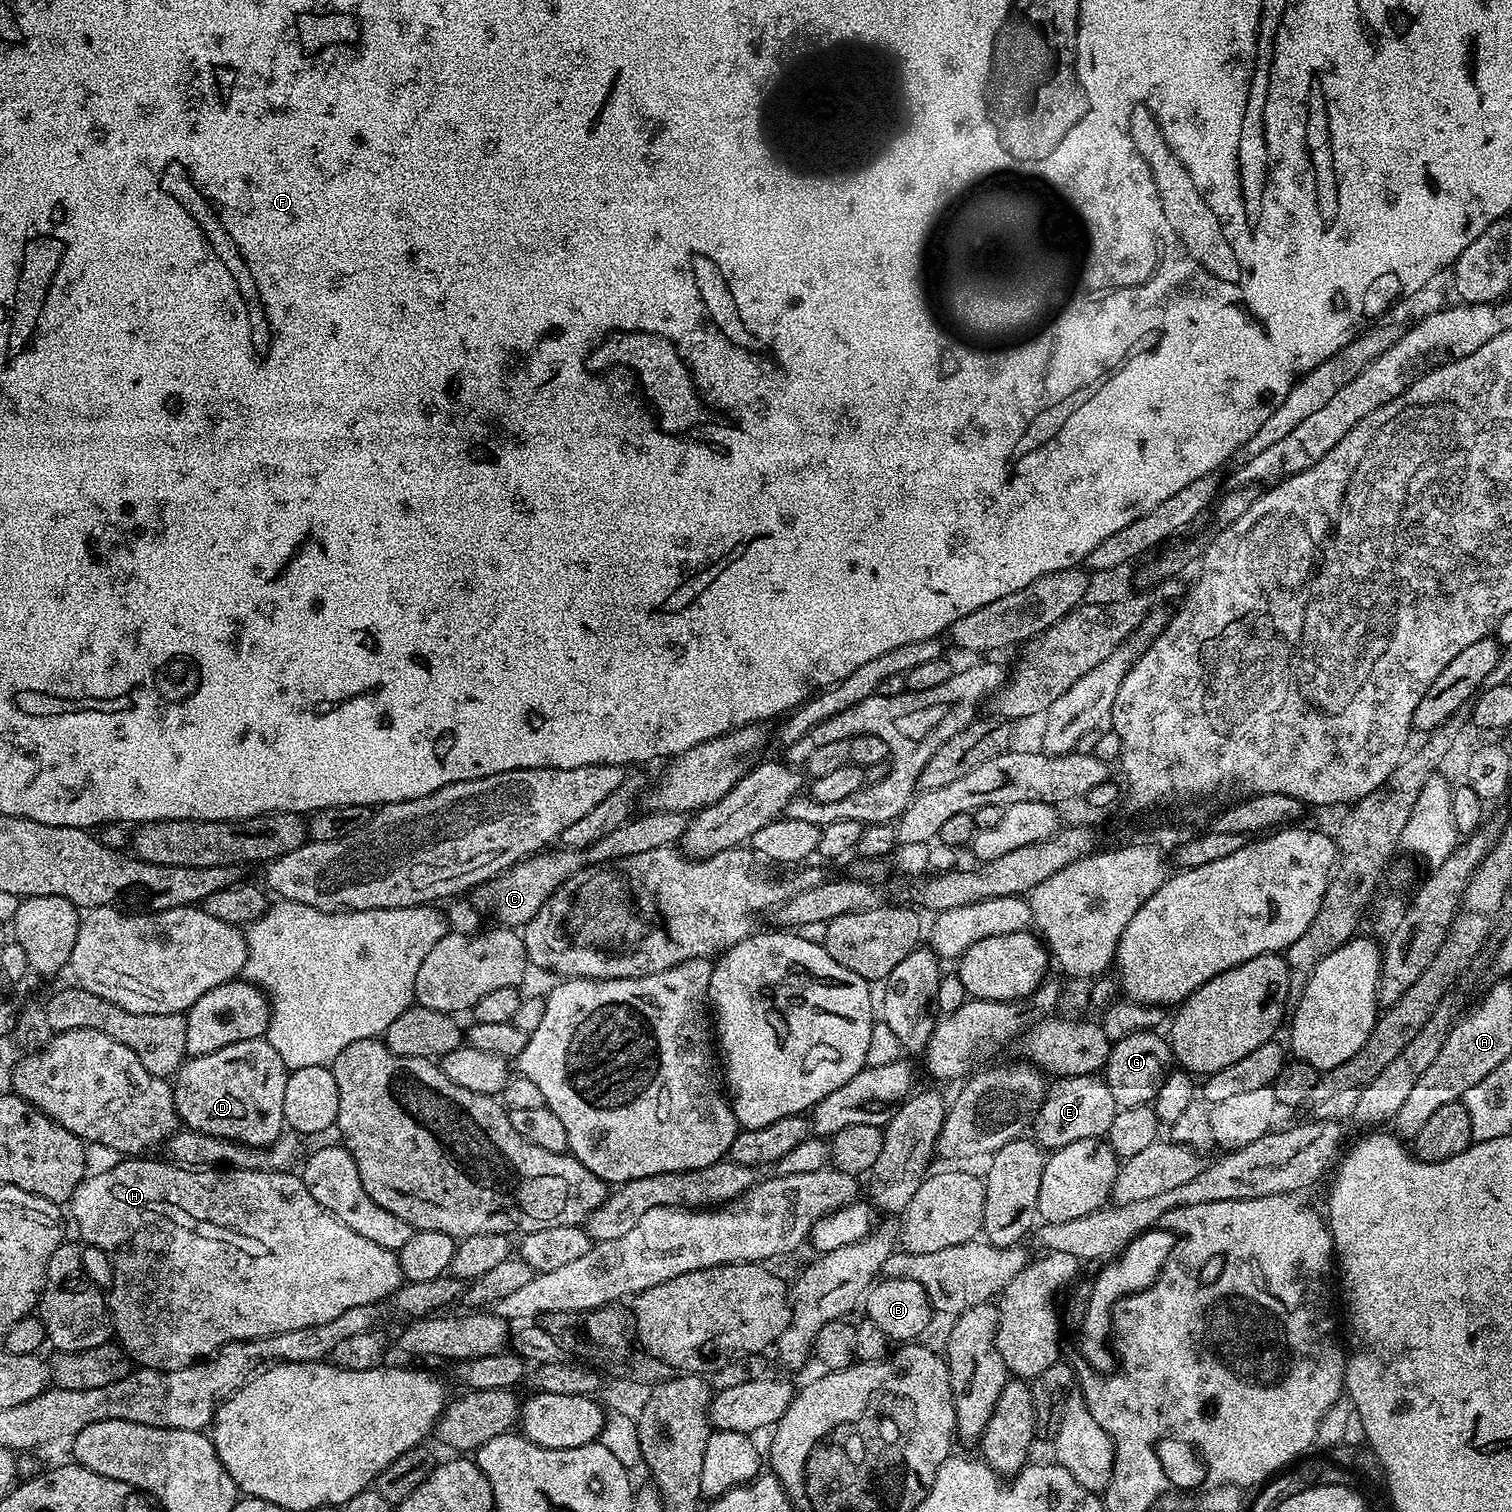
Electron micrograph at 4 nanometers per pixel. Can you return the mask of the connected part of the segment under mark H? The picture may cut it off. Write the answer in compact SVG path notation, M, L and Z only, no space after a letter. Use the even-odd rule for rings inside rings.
M124 1158L121 1159L121 1164L116 1164L113 1168L106 1169L105 1172L94 1173L95 1171L93 1171L91 1174L85 1175L84 1181L76 1187L70 1201L72 1216L76 1219L76 1228L80 1231L81 1238L86 1243L101 1248L108 1255L109 1262L113 1264L112 1293L109 1291L106 1296L110 1323L115 1339L120 1347L127 1352L128 1359L132 1361L133 1365L141 1368L153 1368L156 1371L182 1370L183 1367L190 1367L191 1364L211 1357L230 1342L258 1340L261 1336L286 1334L286 1330L302 1330L306 1326L322 1326L322 1322L331 1322L334 1318L338 1318L338 1314L343 1314L345 1310L350 1310L354 1306L380 1304L384 1302L387 1296L389 1299L402 1283L399 1255L386 1250L382 1246L377 1246L374 1242L366 1242L366 1238L362 1238L362 1234L354 1234L354 1230L350 1230L350 1226L346 1226L346 1222L338 1222L338 1218L334 1218L334 1214L330 1214L330 1210L318 1206L318 1202L314 1202L314 1194L310 1194L310 1190L306 1190L303 1175L296 1173L295 1176L295 1171L262 1172L260 1170L246 1170L245 1168L193 1170L182 1168L179 1164L165 1162L163 1159L161 1159L162 1161L148 1159L152 1158ZM178 1206L188 1208L188 1212L192 1212L192 1214L194 1214L194 1210L198 1210L198 1214L202 1218L208 1218L208 1220L230 1220L232 1228L244 1230L250 1236L254 1236L256 1240L262 1240L264 1244L262 1244L260 1250L268 1252L264 1262L258 1262L258 1266L252 1268L252 1270L232 1274L232 1276L230 1276L230 1272L228 1272L228 1276L222 1272L220 1278L212 1270L196 1268L196 1266L190 1266L186 1262L182 1264L182 1260L178 1264L178 1256L182 1258L182 1254L178 1250L164 1250L164 1236L166 1236L164 1226L170 1224L170 1208L172 1208L172 1224L176 1228L188 1232L188 1214L184 1214Z

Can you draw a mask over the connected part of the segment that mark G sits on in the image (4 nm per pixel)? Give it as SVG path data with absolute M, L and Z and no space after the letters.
M1156 1030L1135 1032L1113 1043L1102 1078L1110 1086L1110 1094L1114 1094L1114 1102L1120 1108L1152 1104L1158 1090L1162 1090L1162 1082L1168 1077L1174 1057L1169 1041L1165 1037L1163 1040L1160 1034Z

